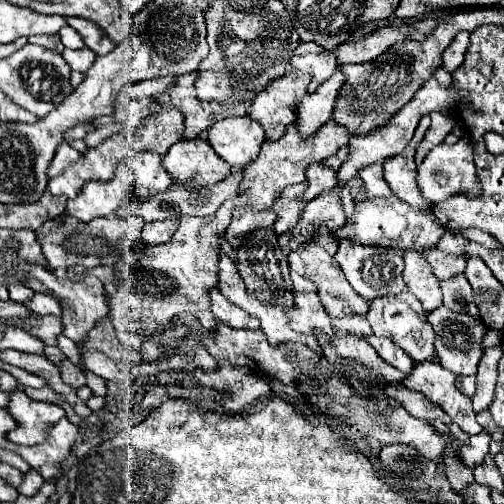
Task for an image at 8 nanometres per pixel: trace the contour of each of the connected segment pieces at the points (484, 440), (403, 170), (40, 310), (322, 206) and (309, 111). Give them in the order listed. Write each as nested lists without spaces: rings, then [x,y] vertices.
[[[480,431],[478,435],[474,435],[474,437],[470,437],[470,443],[466,445],[466,443],[458,443],[460,445],[460,457],[462,457],[462,461],[470,467],[470,469],[474,469],[478,463],[482,463],[484,461],[484,457],[488,455],[488,447],[490,447],[490,435],[488,435],[488,431]]]
[[[422,117],[422,121],[416,127],[414,139],[410,141],[410,145],[396,157],[390,157],[384,161],[384,179],[388,183],[388,187],[392,189],[392,193],[402,199],[404,203],[408,203],[414,209],[430,208],[431,203],[426,199],[422,199],[422,193],[418,191],[418,183],[416,183],[416,163],[414,163],[414,151],[416,145],[422,141],[424,133],[430,127],[430,117]]]
[[[36,293],[32,299],[26,299],[22,305],[36,315],[60,315],[62,313],[62,307],[58,305],[58,301],[54,301],[50,295],[44,295],[44,293]]]
[[[334,187],[332,191],[322,193],[318,199],[312,199],[306,205],[306,209],[304,209],[298,225],[292,231],[288,231],[288,233],[278,235],[278,245],[282,247],[284,255],[288,255],[290,251],[294,251],[304,241],[312,239],[314,231],[318,227],[328,227],[330,231],[334,231],[334,229],[340,229],[344,225],[342,201],[336,195],[338,189],[340,187]]]
[[[336,69],[336,73],[328,81],[324,81],[314,93],[308,93],[302,99],[298,109],[298,129],[304,137],[310,137],[318,127],[322,127],[332,117],[342,83],[344,75],[340,69]]]

